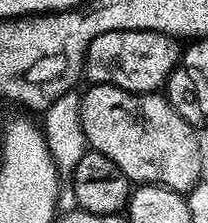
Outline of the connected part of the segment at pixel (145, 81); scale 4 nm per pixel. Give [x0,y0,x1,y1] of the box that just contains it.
[83,29,180,93]

